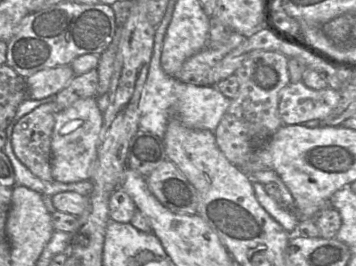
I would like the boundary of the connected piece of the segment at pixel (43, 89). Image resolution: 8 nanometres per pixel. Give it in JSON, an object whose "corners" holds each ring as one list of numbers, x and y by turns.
{"corners":[[60,65,35,72,26,79,28,97,43,99,60,92,75,76,71,65]]}

